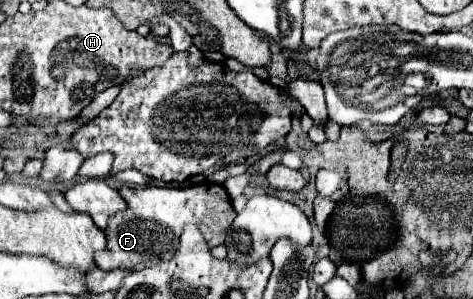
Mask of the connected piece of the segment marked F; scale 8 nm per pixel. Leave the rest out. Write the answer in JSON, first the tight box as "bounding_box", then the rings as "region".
{"bounding_box":[95,183,237,271],"region":[[[199,183],[191,187],[127,187],[119,189],[121,197],[127,199],[127,211],[121,211],[109,219],[107,249],[95,255],[95,265],[101,269],[121,269],[133,271],[143,267],[145,263],[169,261],[179,249],[179,237],[183,227],[193,223],[203,233],[209,247],[223,245],[225,235],[233,219],[237,217],[231,199],[223,185],[215,183]]]}

